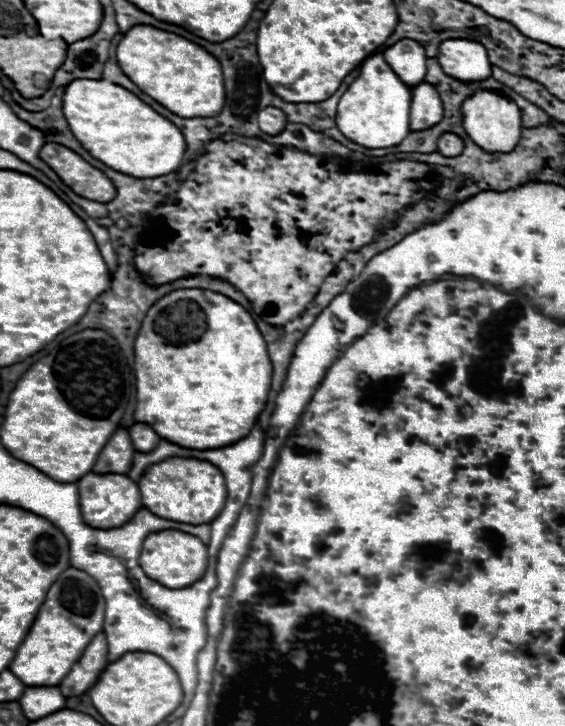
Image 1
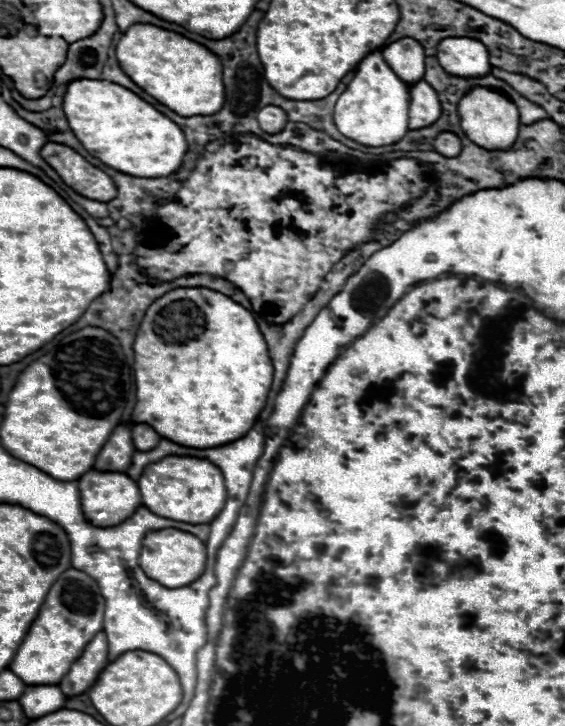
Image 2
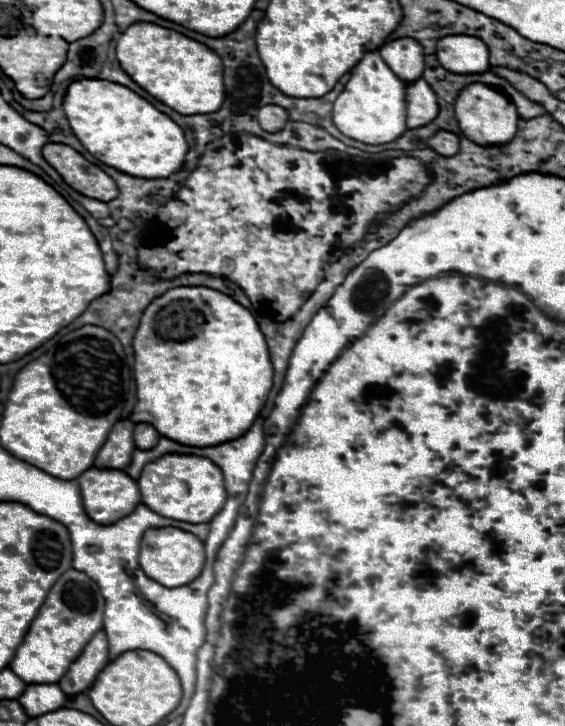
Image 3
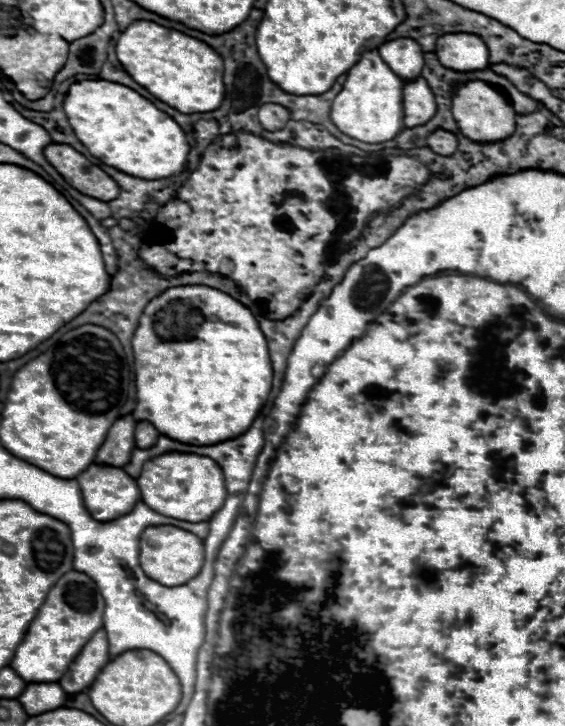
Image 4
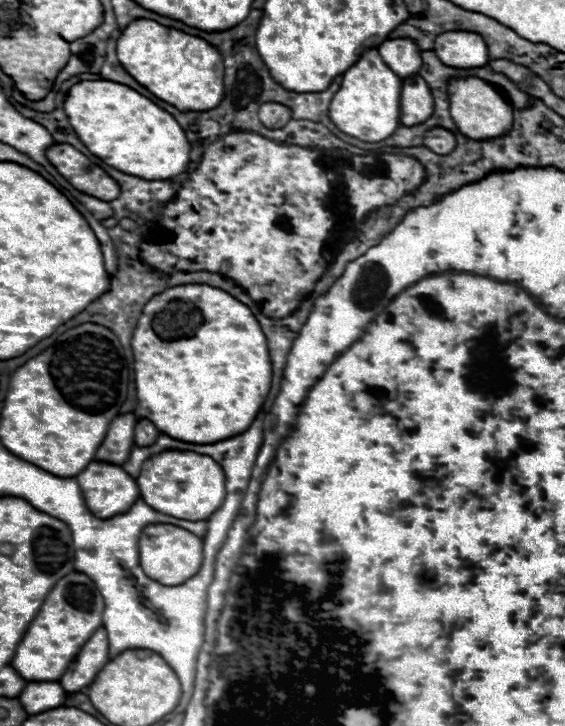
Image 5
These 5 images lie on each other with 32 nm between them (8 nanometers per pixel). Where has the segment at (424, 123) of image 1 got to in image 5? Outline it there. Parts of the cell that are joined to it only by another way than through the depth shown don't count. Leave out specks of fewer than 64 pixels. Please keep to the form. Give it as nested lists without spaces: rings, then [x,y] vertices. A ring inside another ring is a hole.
[[[408,76],[402,80],[400,94],[400,122],[414,126],[432,116],[432,92],[420,76]]]

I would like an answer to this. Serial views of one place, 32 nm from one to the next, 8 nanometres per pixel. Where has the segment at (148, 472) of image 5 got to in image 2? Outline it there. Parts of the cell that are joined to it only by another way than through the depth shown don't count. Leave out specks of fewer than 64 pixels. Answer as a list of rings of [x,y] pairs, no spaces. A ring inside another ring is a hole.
[[[166,456],[160,462],[148,464],[138,480],[138,488],[142,494],[142,504],[148,510],[162,518],[188,524],[212,522],[210,518],[214,518],[226,502],[226,488],[220,468],[206,458],[194,456]]]

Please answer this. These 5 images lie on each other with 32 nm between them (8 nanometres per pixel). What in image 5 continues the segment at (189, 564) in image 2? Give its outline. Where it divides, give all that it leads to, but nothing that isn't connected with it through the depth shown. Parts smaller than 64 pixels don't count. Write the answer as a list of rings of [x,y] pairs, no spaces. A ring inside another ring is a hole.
[[[150,524],[140,534],[138,552],[140,552],[140,566],[152,580],[166,586],[168,584],[176,586],[180,582],[186,582],[198,572],[202,564],[202,538],[174,524]]]

